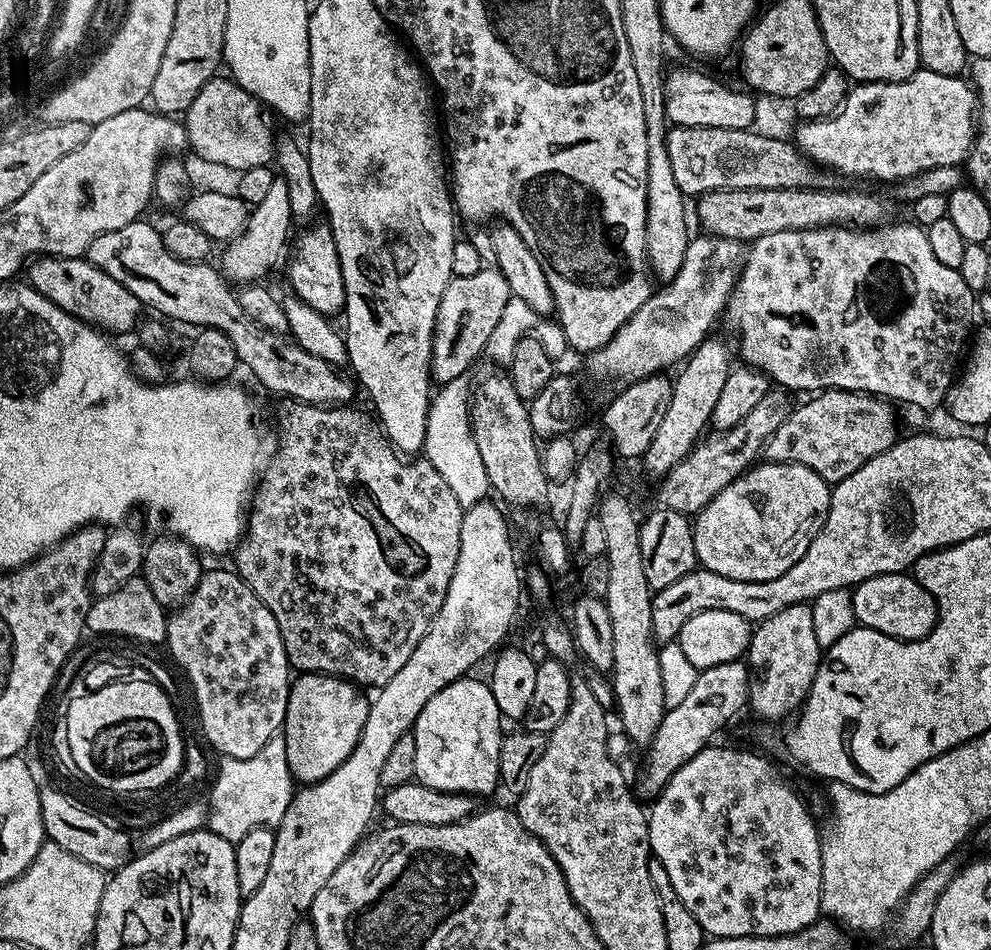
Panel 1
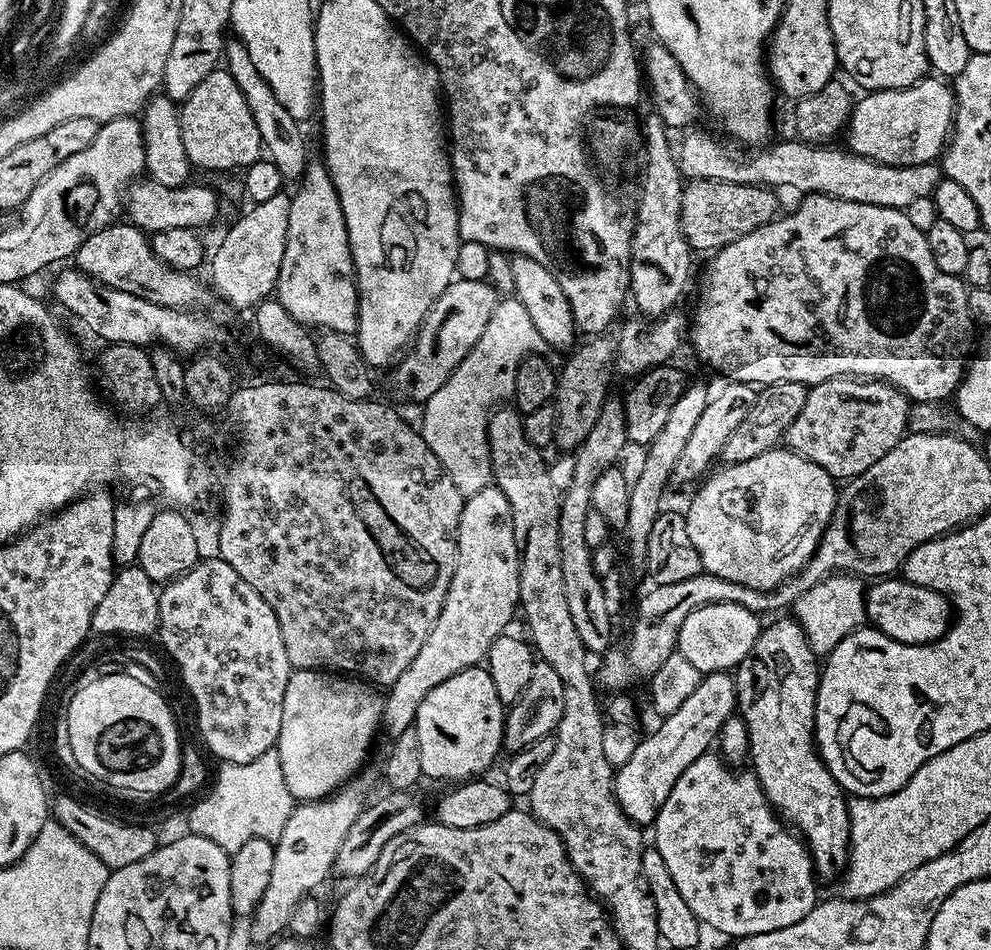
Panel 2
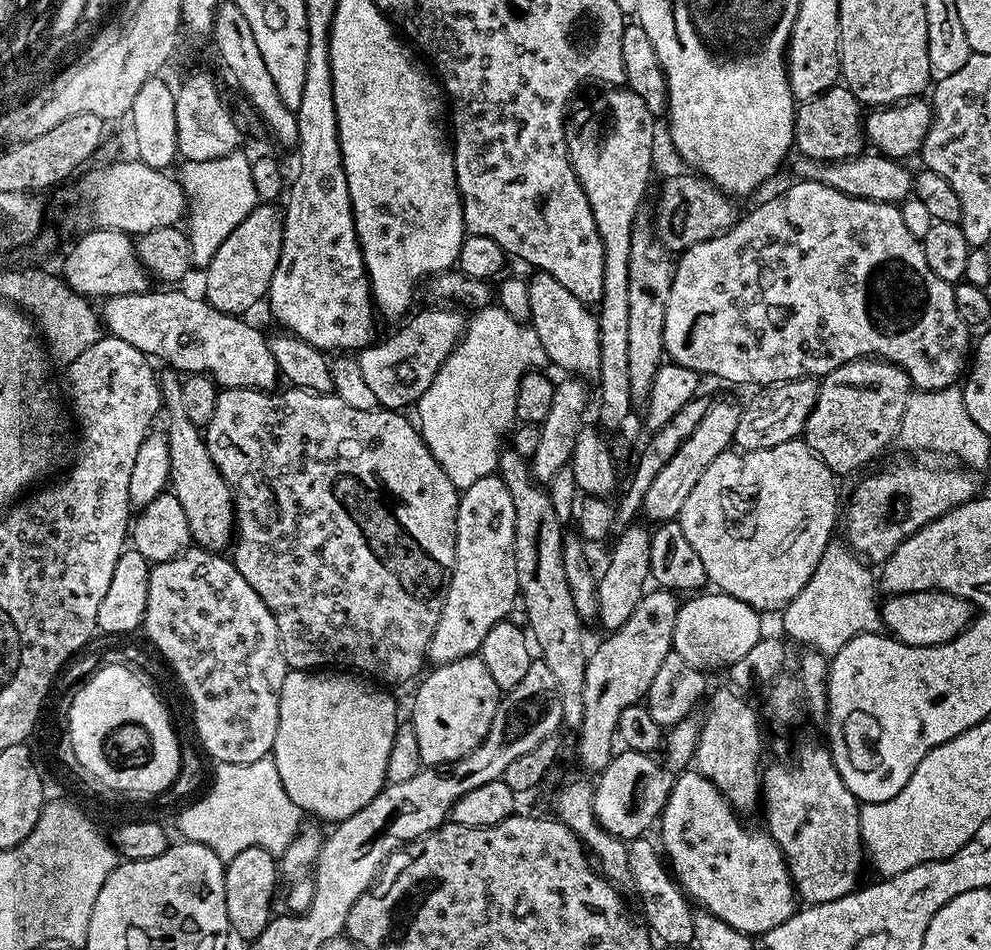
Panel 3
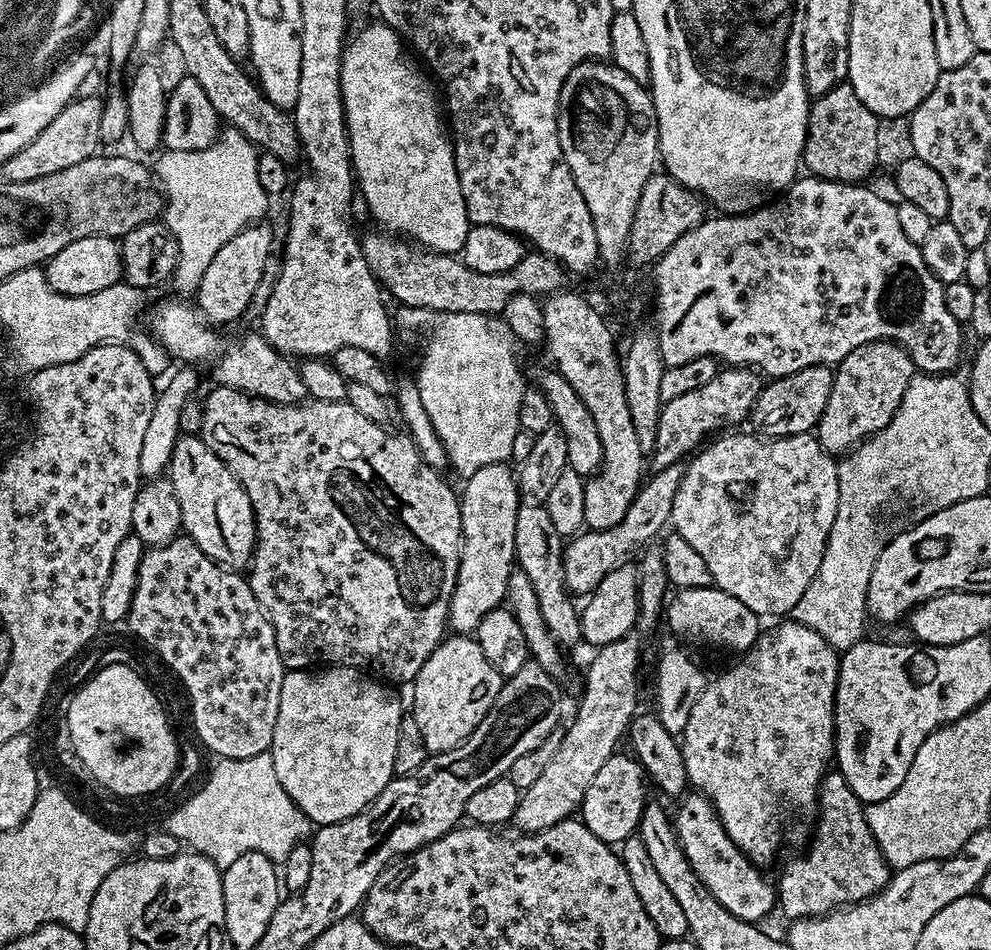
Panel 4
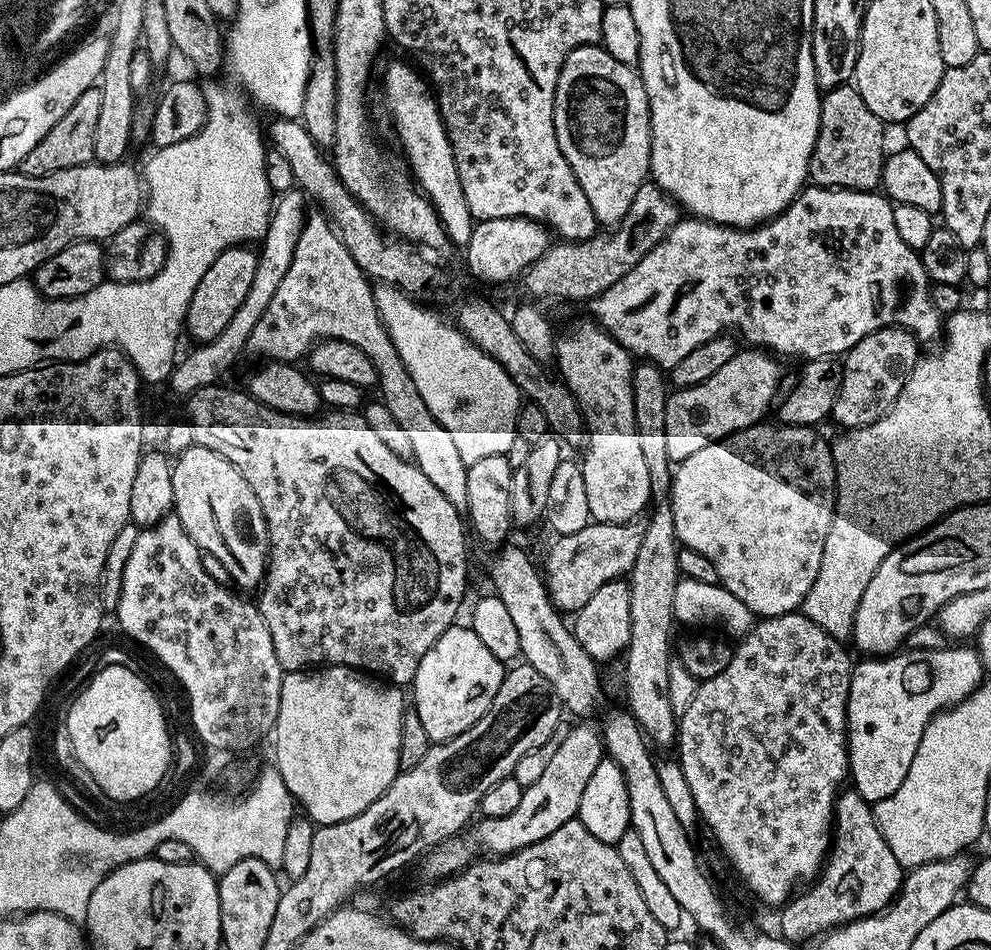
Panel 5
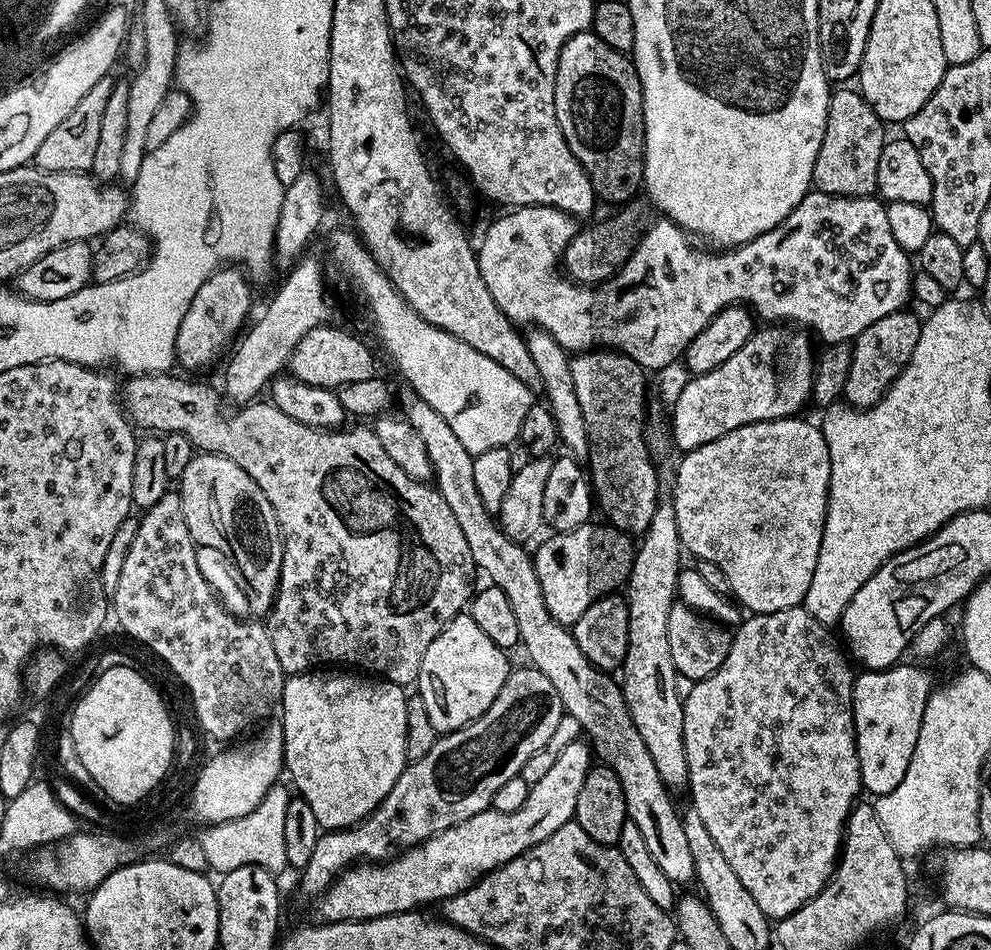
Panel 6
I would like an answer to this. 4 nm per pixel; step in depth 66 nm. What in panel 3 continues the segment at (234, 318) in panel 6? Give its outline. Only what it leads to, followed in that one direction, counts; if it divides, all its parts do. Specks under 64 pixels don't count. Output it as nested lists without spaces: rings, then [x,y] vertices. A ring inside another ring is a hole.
[[[272,202],[257,203],[256,208],[245,220],[238,222],[234,230],[218,246],[214,258],[210,258],[208,267],[203,269],[203,299],[210,306],[227,312],[230,316],[248,314],[256,303],[263,301],[268,294],[270,278],[274,278],[274,266],[278,266],[278,258],[282,250],[282,230],[284,217],[281,209]]]

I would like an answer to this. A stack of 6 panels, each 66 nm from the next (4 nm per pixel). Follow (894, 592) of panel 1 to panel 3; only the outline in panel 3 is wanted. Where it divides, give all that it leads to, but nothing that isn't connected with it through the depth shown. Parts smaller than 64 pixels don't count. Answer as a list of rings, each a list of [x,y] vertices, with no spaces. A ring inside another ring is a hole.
[[[945,590],[889,595],[881,603],[881,623],[898,641],[906,645],[942,645],[965,631],[974,618],[971,601]]]

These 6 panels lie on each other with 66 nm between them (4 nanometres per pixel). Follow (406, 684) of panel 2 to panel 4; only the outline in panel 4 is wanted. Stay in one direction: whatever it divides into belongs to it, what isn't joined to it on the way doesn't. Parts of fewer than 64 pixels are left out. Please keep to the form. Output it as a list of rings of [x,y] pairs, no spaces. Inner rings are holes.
[[[507,463],[482,466],[482,470],[474,470],[474,474],[466,477],[463,484],[464,492],[462,488],[458,496],[462,537],[460,565],[448,611],[448,628],[456,634],[472,634],[490,610],[505,603],[510,574],[516,564],[514,522],[522,497],[517,473]]]

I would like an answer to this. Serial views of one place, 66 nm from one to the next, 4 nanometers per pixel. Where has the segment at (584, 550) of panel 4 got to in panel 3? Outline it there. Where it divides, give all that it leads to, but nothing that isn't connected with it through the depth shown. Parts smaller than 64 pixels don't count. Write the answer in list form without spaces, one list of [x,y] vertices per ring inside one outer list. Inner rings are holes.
[[[722,400],[718,404],[709,403],[705,407],[702,422],[694,426],[694,434],[678,446],[674,458],[662,466],[658,478],[654,478],[654,483],[650,490],[646,490],[642,516],[645,521],[652,520],[653,525],[667,524],[675,521],[679,517],[682,506],[686,506],[686,498],[690,490],[694,490],[694,485],[698,483],[698,478],[702,478],[706,466],[718,458],[718,454],[729,451],[733,447],[738,430],[738,418],[740,417],[741,405],[731,404],[728,400]]]

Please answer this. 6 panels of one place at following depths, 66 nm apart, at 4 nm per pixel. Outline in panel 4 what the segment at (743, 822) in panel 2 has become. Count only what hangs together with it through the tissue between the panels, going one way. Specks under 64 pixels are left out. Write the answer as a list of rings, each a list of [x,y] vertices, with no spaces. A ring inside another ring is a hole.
[[[692,790],[679,801],[680,809],[674,812],[676,837],[680,839],[682,850],[698,878],[730,914],[734,914],[740,920],[760,922],[763,916],[768,916],[778,904],[778,892],[772,884],[763,876],[761,869],[751,864],[734,846],[730,840],[730,834],[722,826],[714,806],[699,792]]]

